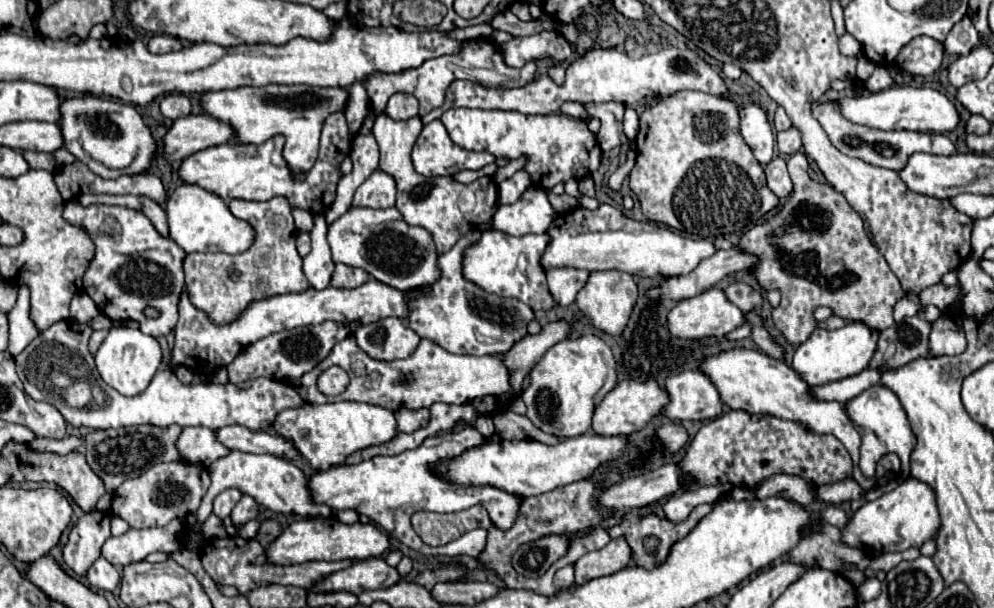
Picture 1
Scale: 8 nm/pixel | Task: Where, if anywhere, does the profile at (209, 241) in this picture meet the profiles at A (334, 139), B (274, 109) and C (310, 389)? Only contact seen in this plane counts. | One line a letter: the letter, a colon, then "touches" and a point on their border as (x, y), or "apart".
A: touches (206, 189)
B: apart
C: apart

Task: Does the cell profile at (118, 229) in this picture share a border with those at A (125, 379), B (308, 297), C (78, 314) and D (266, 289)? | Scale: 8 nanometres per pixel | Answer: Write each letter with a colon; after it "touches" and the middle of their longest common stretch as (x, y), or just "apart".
A: touches (146, 334)
B: touches (177, 310)
C: touches (93, 300)
D: touches (184, 272)

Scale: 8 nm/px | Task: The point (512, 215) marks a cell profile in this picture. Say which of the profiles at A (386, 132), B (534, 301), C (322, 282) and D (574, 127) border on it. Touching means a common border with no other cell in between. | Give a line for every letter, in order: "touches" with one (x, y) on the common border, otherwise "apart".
A: touches (494, 214)
B: touches (515, 235)
C: apart
D: touches (539, 187)

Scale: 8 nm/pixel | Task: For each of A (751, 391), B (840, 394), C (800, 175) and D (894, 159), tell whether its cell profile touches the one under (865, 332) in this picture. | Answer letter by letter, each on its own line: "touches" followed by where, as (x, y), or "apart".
A: touches (801, 376)
B: touches (840, 379)
C: touches (866, 324)
D: apart

